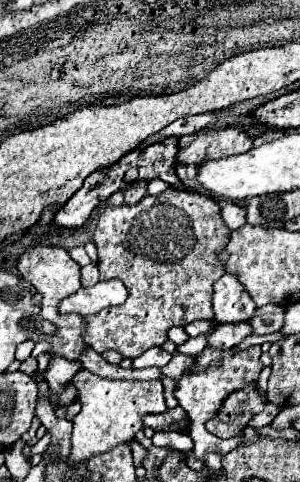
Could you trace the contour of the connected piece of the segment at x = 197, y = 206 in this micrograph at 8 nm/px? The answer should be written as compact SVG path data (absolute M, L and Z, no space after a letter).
M168 187L156 197L146 195L136 205L106 207L94 231L100 281L120 279L128 289L128 299L120 307L108 307L86 317L86 335L82 337L84 343L98 353L114 349L122 357L136 359L150 347L162 345L170 327L184 327L198 319L212 319L212 285L224 275L224 263L220 261L218 253L224 251L228 241L230 229L222 221L218 201L204 193Z

